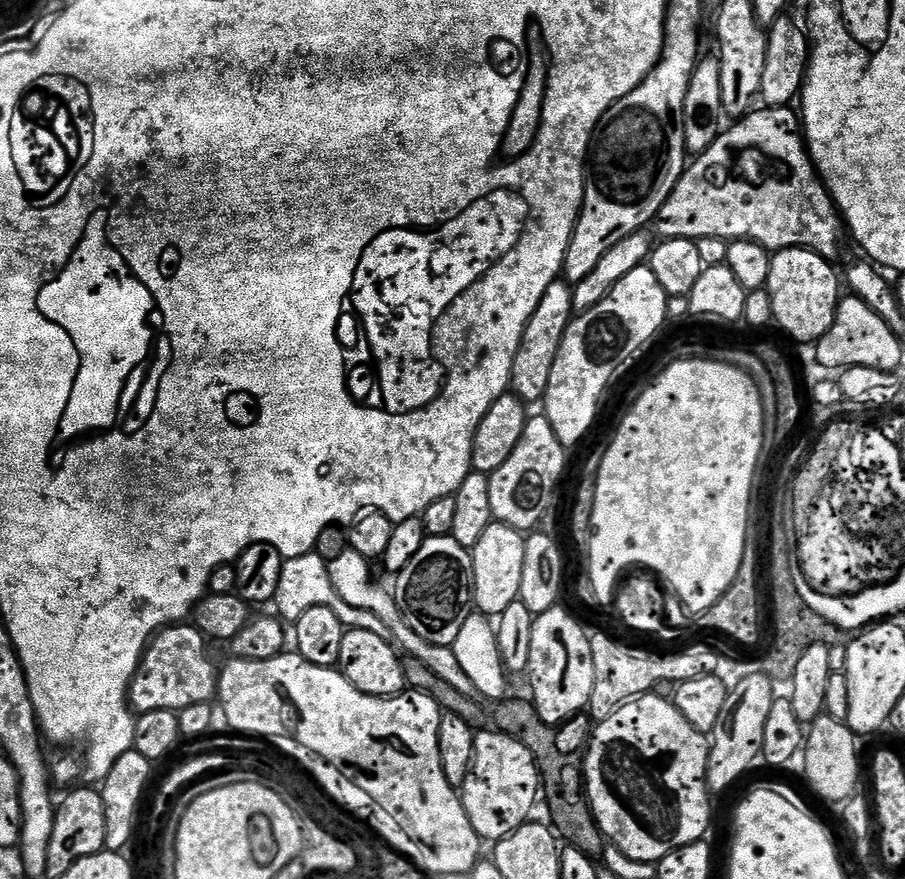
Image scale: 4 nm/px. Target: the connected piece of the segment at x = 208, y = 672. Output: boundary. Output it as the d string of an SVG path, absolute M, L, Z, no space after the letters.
M188 622L173 624L157 632L145 648L128 688L131 707L137 713L170 710L179 714L186 706L209 703L217 695L218 668L212 665L207 646L204 635Z

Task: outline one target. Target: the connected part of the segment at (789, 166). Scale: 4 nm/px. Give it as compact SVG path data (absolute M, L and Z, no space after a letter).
M764 106L761 109L761 112L753 110L737 119L733 128L732 125L725 127L720 137L705 152L699 153L693 164L691 161L685 167L670 198L666 198L662 210L656 215L655 235L666 240L679 236L694 241L702 238L722 238L729 242L753 240L773 253L784 248L808 248L829 262L835 261L840 252L840 239L846 236L846 225L808 155L806 141L801 135L801 117L797 113L795 116L788 106Z

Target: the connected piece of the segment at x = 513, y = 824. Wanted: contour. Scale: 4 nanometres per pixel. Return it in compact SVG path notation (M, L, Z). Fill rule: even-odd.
M491 731L476 732L470 774L460 792L466 818L470 818L470 826L474 826L484 842L506 838L506 834L514 834L518 826L529 823L531 816L528 815L535 810L536 800L538 804L542 796L540 768L534 754L505 732Z

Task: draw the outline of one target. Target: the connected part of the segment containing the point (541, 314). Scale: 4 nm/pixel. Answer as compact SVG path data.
M557 278L553 284L546 286L546 294L542 294L542 302L538 302L538 310L534 310L534 314L530 314L530 322L526 322L526 330L518 346L518 354L514 354L510 385L511 391L525 402L543 401L550 386L550 374L554 371L554 362L558 358L562 338L574 319L572 290L573 285Z

